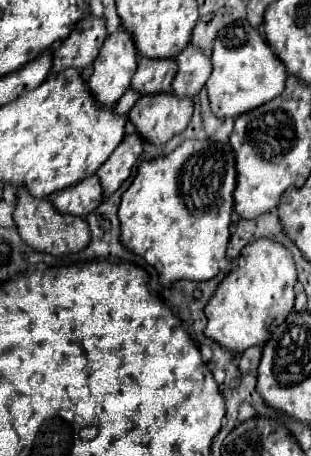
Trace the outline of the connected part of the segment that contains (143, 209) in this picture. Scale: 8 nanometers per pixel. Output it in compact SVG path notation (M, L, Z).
M186 140L186 142L182 142L168 156L162 156L162 158L156 158L156 160L148 160L148 162L140 162L136 178L130 184L130 188L122 194L122 202L120 202L120 208L118 208L120 242L124 244L126 250L142 256L150 266L156 268L158 282L164 288L170 288L178 280L190 280L190 282L210 280L210 278L214 278L220 272L220 262L222 262L222 258L226 254L226 246L228 246L228 238L230 238L230 216L234 212L232 210L232 206L234 206L234 198L232 198L234 188L236 188L236 166L234 166L234 152L232 152L230 144L218 144L218 142L212 142L212 140L202 140L202 142L198 142L198 140Z

